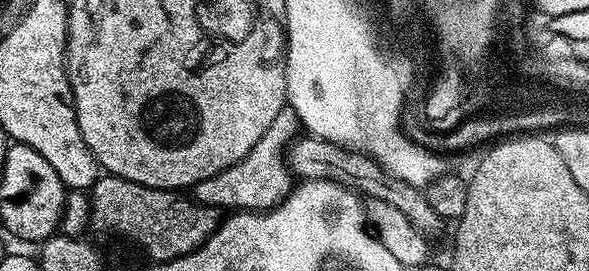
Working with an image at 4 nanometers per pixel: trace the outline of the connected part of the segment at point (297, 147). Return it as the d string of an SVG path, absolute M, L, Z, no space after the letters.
M309 133L295 138L288 148L288 166L291 172L295 176L302 175L298 177L303 180L329 178L344 185L353 185L363 196L388 201L388 205L400 209L400 213L404 213L404 217L408 217L408 221L422 235L435 237L434 235L441 233L444 220L419 188L406 184L404 180L394 179L383 170L378 160L371 158L369 154L358 154L345 146L337 147L334 143L325 143L326 141L325 138L315 137Z

